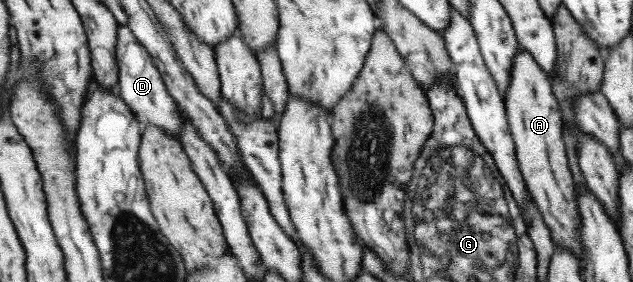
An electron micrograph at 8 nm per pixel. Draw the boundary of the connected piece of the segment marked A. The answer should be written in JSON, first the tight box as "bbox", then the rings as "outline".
{"bbox":[504,47,583,262],"outline":[[[517,47],[511,57],[509,85],[505,91],[504,113],[514,147],[518,169],[534,206],[549,230],[554,246],[569,249],[579,262],[583,259],[583,247],[576,240],[579,214],[574,202],[574,184],[561,140],[561,111],[553,95],[548,74],[532,58],[532,53]]]}

